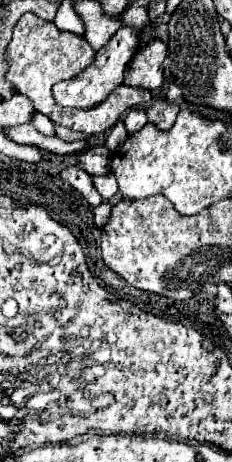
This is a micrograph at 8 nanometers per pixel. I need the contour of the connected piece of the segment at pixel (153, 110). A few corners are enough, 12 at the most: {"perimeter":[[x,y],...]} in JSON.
{"perimeter":[[156,100],[146,110],[156,128],[172,128],[180,106]]}

